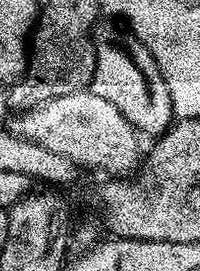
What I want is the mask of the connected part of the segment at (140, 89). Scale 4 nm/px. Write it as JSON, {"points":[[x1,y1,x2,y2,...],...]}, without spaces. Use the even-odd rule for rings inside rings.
{"points":[[101,22,94,31,96,64,90,90,110,101,110,105,115,105,118,113,122,113,122,117,126,117,141,136,159,137,174,122,170,89,166,89,166,81,154,57,137,41,136,36,119,22,108,22,112,23],[112,47,128,47,128,55,112,55]]}

